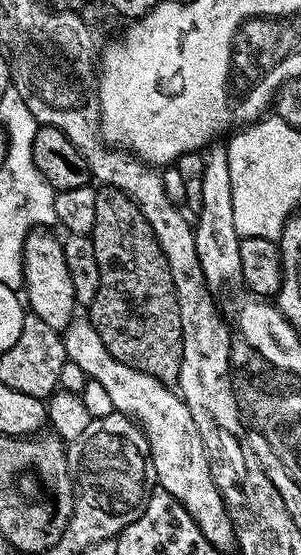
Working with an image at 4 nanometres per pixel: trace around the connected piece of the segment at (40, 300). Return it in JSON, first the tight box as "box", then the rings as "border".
{"box":[22,226,79,333],"border":[[[38,226],[30,231],[24,240],[22,285],[32,315],[43,319],[43,322],[56,332],[64,333],[76,317],[75,310],[79,305],[75,298],[71,274],[68,273],[67,260],[63,255],[63,242],[59,236],[57,238],[50,232],[50,229]]]}

